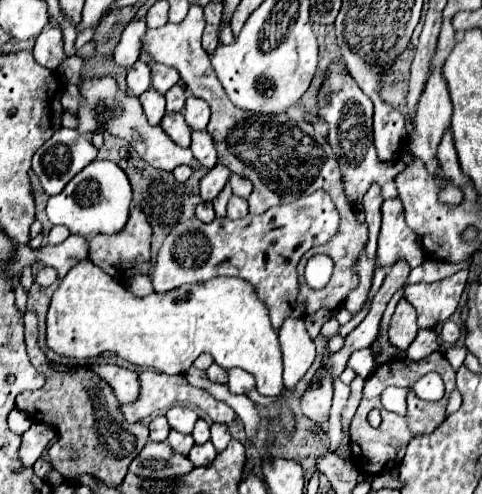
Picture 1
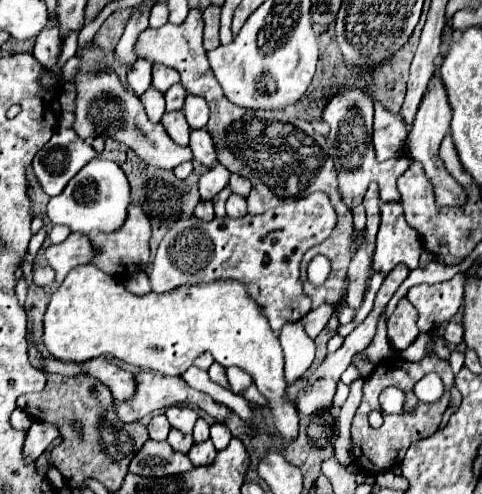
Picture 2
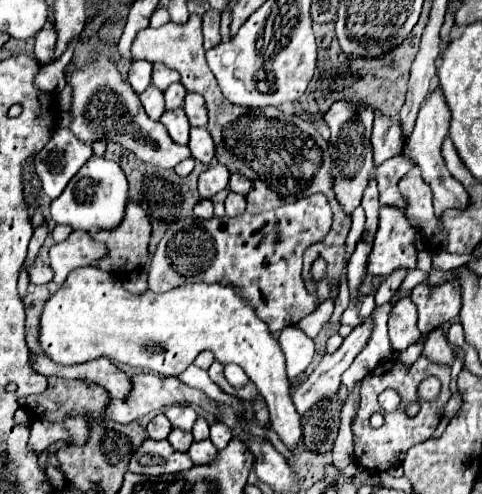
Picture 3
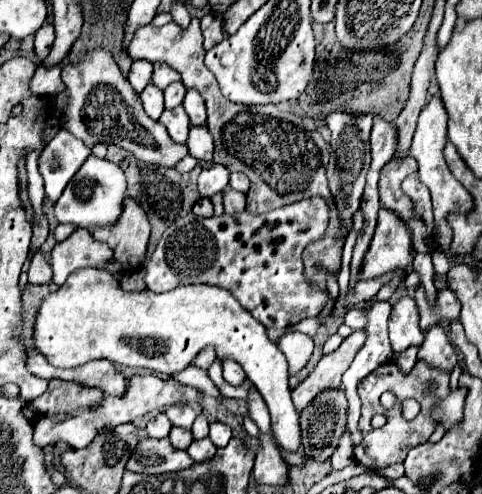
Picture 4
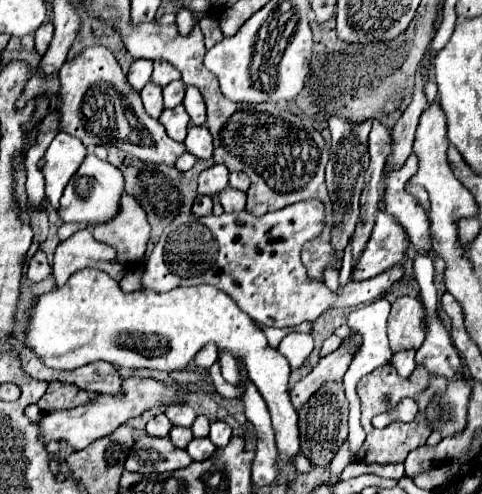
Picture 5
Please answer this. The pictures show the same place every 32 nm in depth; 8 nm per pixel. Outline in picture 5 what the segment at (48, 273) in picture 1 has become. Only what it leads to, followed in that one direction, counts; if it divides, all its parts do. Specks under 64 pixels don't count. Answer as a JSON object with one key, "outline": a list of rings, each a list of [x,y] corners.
{"outline":[[[38,248],[38,250],[34,252],[34,256],[30,258],[30,266],[28,266],[26,276],[28,276],[30,282],[40,282],[40,280],[48,278],[50,272],[52,272],[52,270],[50,270],[50,264],[48,264],[48,260],[46,260],[46,254],[44,254],[42,248]]]}

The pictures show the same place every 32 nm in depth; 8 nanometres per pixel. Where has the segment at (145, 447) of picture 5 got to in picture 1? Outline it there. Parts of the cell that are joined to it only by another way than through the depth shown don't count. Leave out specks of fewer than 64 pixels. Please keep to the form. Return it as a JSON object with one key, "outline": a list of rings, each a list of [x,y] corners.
{"outline":[[[152,442],[142,448],[142,452],[132,460],[130,472],[144,478],[170,478],[190,472],[194,466],[188,456],[174,452],[166,442]]]}

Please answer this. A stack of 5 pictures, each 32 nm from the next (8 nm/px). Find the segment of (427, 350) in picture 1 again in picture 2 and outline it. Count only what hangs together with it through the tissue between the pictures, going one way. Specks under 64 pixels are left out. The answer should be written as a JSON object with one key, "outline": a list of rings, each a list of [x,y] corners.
{"outline":[[[420,334],[414,344],[410,344],[406,350],[400,352],[400,358],[404,362],[416,362],[416,360],[420,360],[426,354],[428,342],[430,342],[430,334]]]}

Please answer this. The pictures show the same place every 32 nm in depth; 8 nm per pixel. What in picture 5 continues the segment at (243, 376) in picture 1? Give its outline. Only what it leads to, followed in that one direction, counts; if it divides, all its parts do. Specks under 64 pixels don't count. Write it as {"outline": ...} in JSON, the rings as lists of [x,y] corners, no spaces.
{"outline":[[[222,352],[220,358],[218,358],[218,364],[220,364],[224,380],[230,382],[230,384],[236,384],[236,380],[238,380],[238,364],[232,358],[232,354],[230,352]]]}

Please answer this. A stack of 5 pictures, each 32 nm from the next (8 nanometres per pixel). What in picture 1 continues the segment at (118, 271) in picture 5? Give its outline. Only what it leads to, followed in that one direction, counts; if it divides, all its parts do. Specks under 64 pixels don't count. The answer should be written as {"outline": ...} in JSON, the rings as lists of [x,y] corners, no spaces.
{"outline":[[[72,234],[68,236],[62,244],[58,246],[42,246],[38,250],[32,250],[30,246],[18,248],[16,256],[16,268],[12,268],[12,278],[22,272],[24,264],[34,266],[34,264],[46,264],[58,272],[58,280],[62,280],[68,274],[68,268],[76,266],[82,260],[88,260],[88,242],[84,236]]]}

